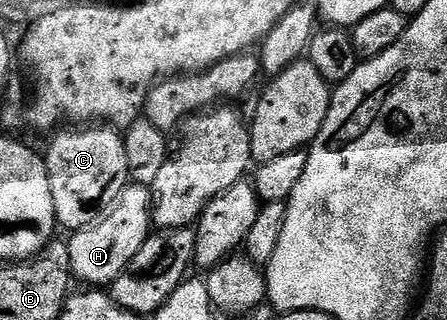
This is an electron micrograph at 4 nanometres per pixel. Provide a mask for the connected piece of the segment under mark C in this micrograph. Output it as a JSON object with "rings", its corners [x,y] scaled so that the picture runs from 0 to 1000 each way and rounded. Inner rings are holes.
{"rings":[[[172,394],[161,406],[130,409],[119,431],[110,466],[98,466],[96,475],[105,556],[114,569],[114,619],[123,644],[130,703],[139,716],[154,713],[152,722],[166,728],[179,713],[215,700],[262,634],[262,622],[271,616],[271,597],[280,591],[282,575],[291,572],[280,441],[273,416],[251,394]]]}

